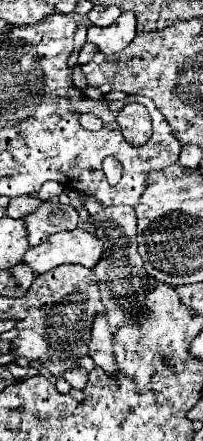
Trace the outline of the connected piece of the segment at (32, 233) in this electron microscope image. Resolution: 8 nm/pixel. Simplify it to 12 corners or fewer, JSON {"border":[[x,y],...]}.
{"border":[[47,200],[23,216],[29,244],[77,228],[79,212]]}

